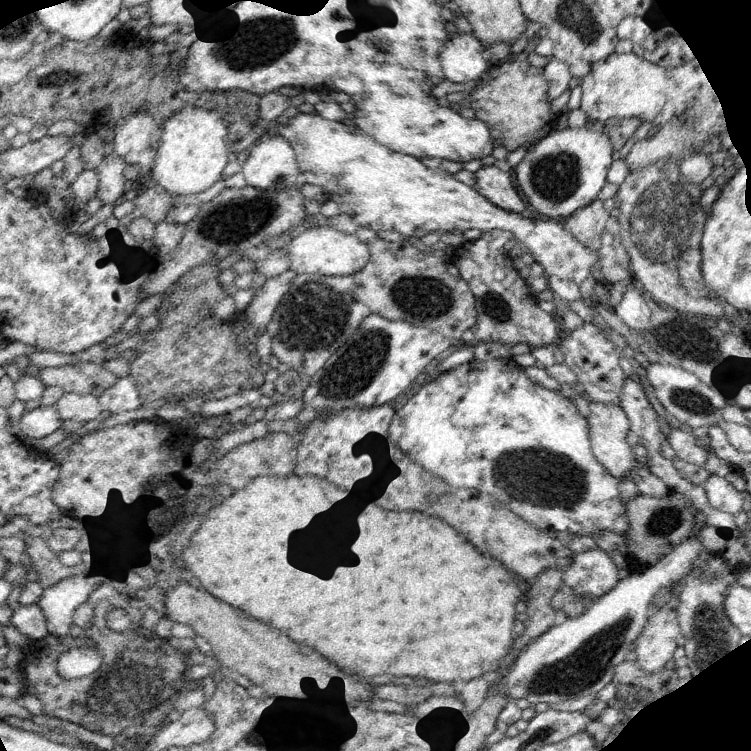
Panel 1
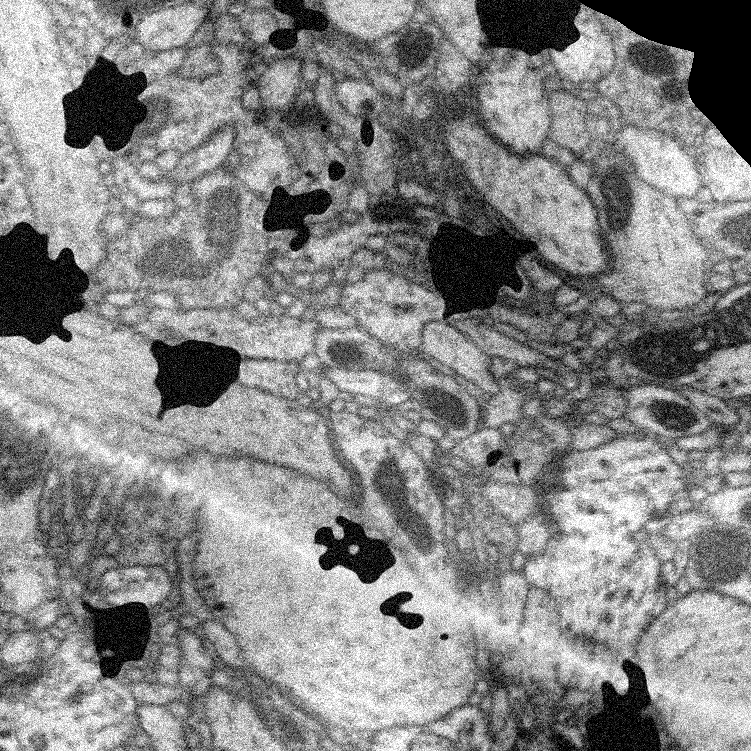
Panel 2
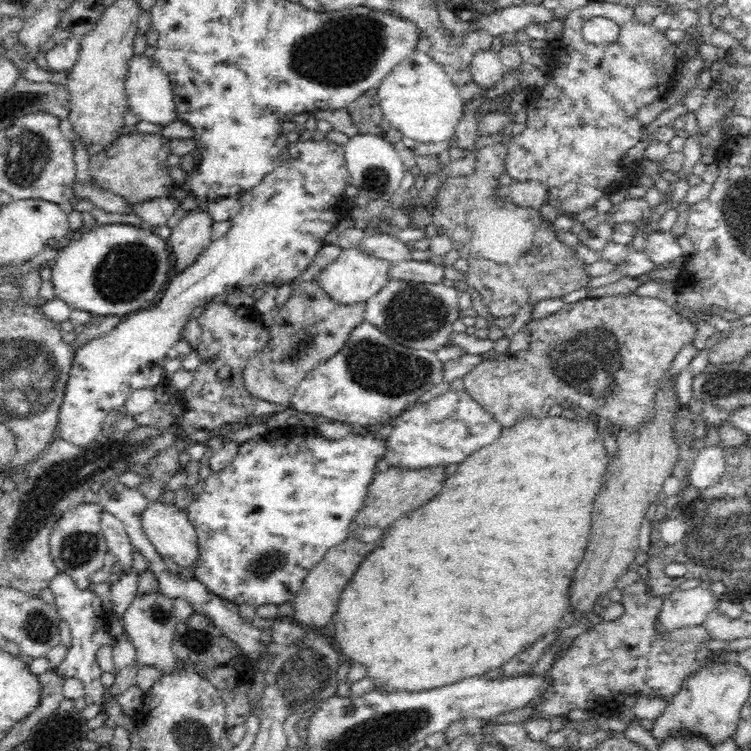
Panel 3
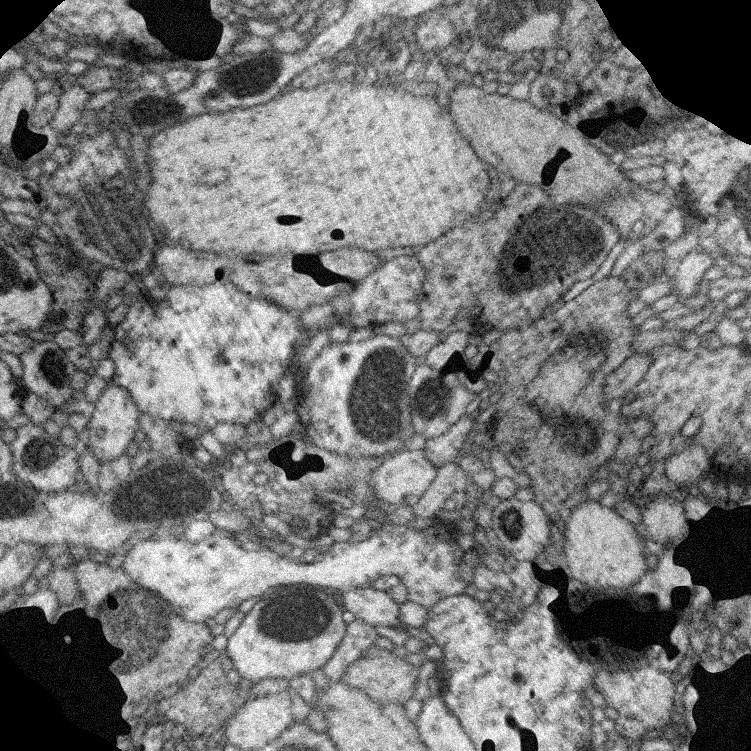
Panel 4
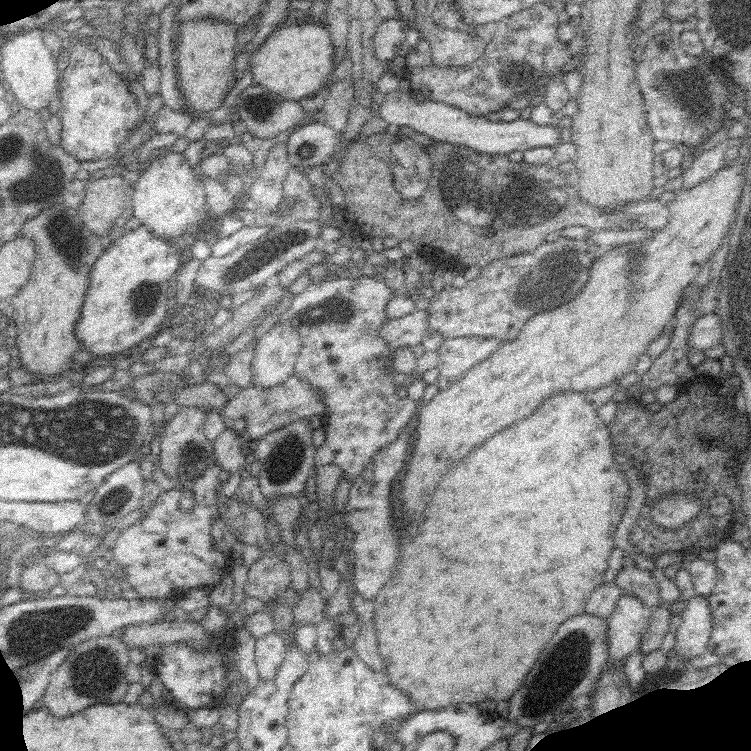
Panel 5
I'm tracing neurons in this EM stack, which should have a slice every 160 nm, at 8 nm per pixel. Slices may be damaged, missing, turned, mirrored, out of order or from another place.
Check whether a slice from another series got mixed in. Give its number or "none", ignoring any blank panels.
none

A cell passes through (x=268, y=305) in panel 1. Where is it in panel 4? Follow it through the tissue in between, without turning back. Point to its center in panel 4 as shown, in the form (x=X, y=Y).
(x=443, y=449)

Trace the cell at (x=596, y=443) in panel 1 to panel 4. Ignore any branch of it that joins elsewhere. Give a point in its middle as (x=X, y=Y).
(x=116, y=415)

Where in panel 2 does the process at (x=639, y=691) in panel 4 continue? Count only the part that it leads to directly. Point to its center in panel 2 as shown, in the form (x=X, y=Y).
(x=448, y=0)

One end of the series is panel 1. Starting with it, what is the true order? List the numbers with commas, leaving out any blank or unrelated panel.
1, 3, 4, 5, 2

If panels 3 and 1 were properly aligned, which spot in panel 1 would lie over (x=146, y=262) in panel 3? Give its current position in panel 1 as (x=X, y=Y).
(x=527, y=176)

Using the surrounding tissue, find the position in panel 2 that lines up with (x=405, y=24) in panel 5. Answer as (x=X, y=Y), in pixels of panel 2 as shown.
(x=238, y=19)

